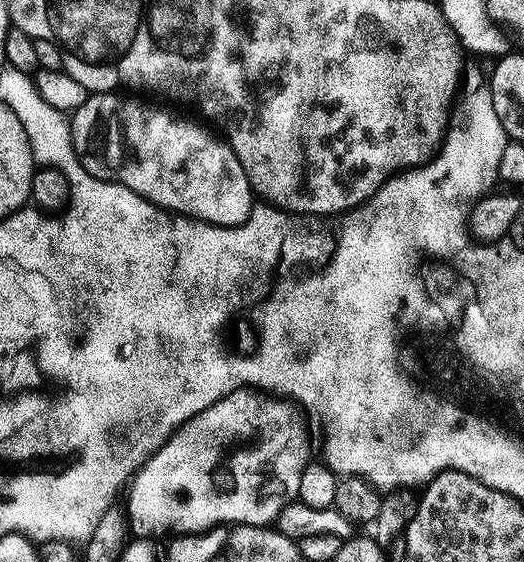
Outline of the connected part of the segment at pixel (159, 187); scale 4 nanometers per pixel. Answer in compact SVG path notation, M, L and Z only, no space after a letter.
M112 91L86 95L83 106L72 113L74 152L81 165L98 182L127 186L138 198L149 200L158 209L165 211L166 208L172 214L206 220L208 224L223 224L227 228L245 223L255 207L255 193L249 186L243 166L239 166L239 158L235 158L228 143L208 136L197 124L176 120L157 108L148 108L121 95L125 94Z

